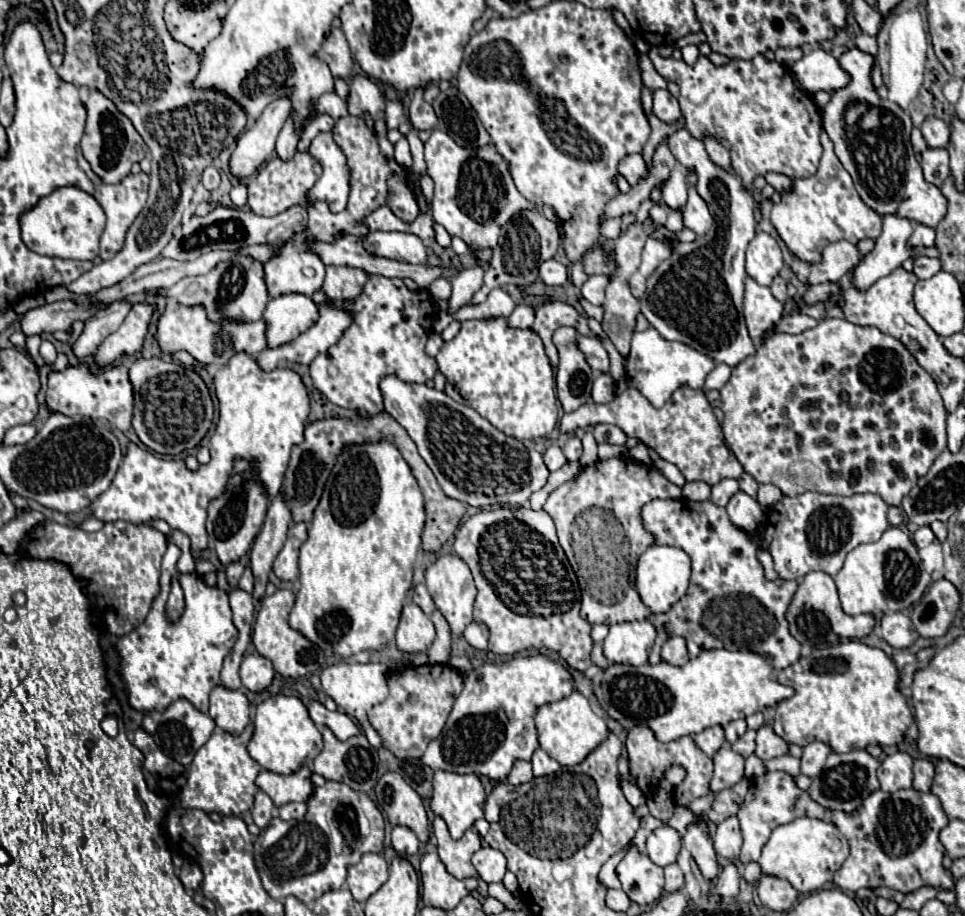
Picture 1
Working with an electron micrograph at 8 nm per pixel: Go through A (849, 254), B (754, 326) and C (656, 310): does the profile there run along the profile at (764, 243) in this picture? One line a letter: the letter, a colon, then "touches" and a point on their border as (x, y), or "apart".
A: apart
B: touches (758, 283)
C: touches (745, 251)

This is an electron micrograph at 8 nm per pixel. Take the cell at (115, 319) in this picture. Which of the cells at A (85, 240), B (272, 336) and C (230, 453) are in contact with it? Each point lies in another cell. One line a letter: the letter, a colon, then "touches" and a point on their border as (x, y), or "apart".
A: apart
B: apart
C: apart

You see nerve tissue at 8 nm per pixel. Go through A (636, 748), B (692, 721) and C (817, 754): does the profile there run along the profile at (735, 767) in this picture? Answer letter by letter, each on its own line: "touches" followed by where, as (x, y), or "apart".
A: touches (712, 774)
B: apart
C: apart

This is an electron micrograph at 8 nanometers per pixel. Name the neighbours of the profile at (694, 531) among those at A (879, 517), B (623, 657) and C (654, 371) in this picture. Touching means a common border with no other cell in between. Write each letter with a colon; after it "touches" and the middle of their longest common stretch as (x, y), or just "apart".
A: touches (788, 580)
B: touches (652, 625)
C: apart

